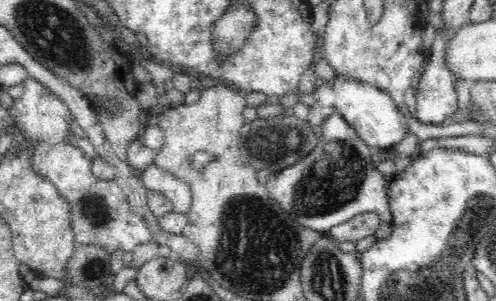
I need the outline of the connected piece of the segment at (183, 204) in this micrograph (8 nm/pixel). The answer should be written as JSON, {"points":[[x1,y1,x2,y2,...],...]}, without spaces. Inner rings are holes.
{"points":[[152,161,143,171,137,173,140,182,149,193,162,194,172,201,173,210,186,215,191,207,191,188,171,172,162,170]]}

